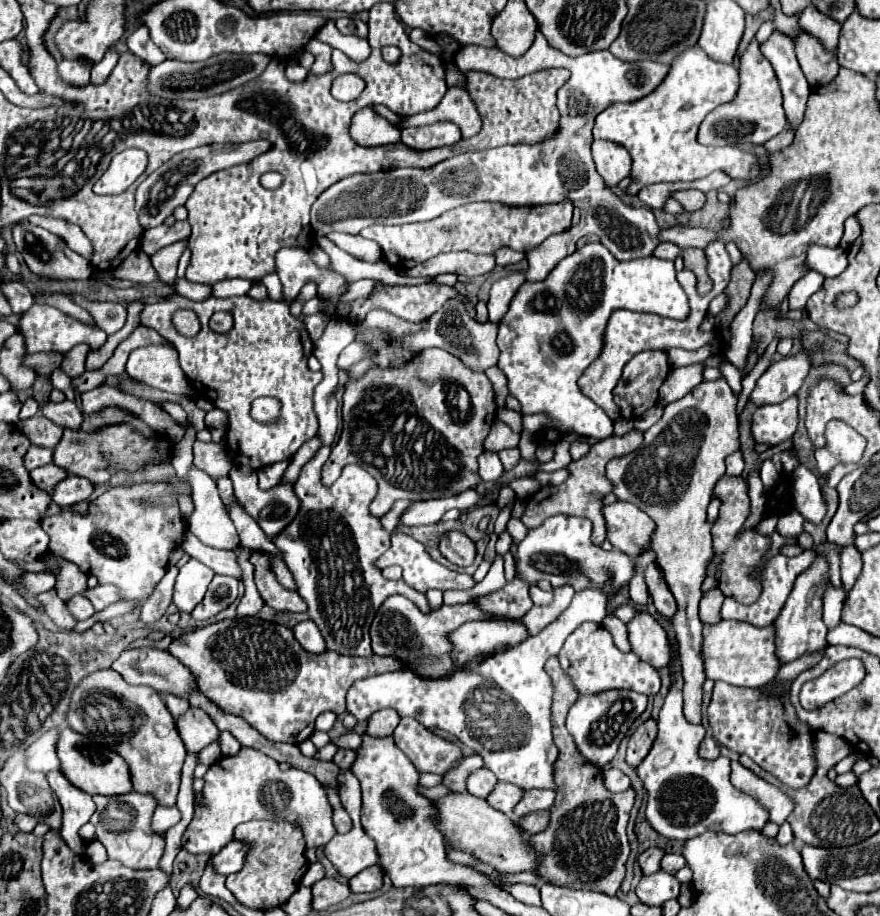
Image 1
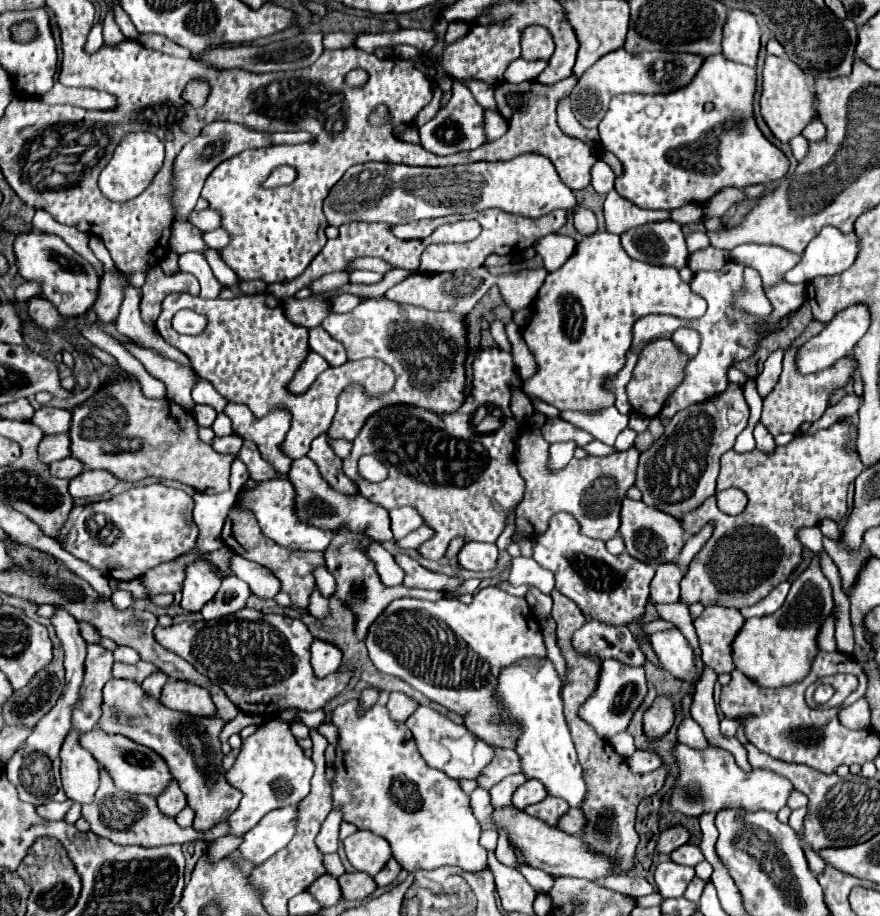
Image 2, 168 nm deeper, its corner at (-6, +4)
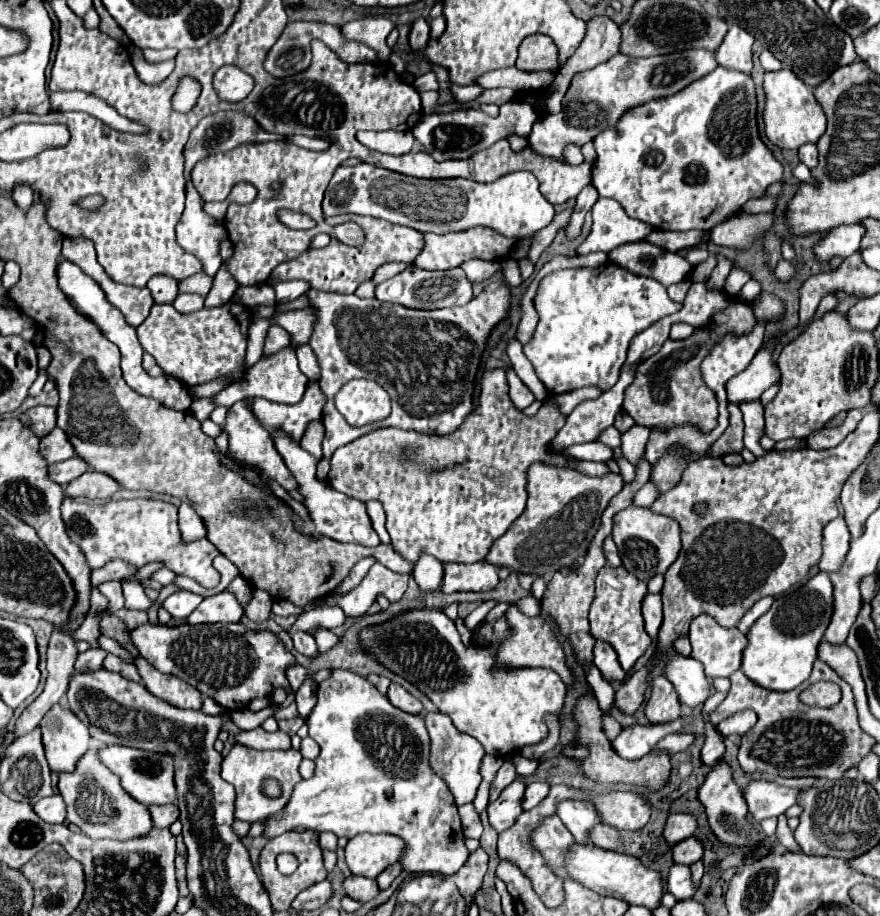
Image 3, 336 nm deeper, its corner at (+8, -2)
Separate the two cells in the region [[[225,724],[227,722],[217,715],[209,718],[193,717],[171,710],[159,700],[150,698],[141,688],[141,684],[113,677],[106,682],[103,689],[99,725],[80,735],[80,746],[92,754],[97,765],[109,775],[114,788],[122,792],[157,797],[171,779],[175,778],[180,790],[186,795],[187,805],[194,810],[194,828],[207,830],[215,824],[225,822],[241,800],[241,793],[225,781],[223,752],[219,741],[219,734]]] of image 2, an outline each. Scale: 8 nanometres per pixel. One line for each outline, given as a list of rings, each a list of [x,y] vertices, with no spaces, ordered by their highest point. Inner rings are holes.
[[[113,677],[103,689],[98,727],[106,733],[123,734],[133,742],[157,752],[186,795],[187,805],[194,810],[194,828],[207,830],[225,822],[241,800],[241,793],[225,781],[223,752],[219,741],[219,734],[225,724],[227,722],[217,715],[209,718],[193,717],[171,710],[159,700],[150,698],[141,684]]]
[[[98,726],[80,735],[80,746],[88,750],[114,783],[114,788],[125,793],[157,797],[171,782],[172,773],[157,752],[133,742],[123,734],[106,733]]]

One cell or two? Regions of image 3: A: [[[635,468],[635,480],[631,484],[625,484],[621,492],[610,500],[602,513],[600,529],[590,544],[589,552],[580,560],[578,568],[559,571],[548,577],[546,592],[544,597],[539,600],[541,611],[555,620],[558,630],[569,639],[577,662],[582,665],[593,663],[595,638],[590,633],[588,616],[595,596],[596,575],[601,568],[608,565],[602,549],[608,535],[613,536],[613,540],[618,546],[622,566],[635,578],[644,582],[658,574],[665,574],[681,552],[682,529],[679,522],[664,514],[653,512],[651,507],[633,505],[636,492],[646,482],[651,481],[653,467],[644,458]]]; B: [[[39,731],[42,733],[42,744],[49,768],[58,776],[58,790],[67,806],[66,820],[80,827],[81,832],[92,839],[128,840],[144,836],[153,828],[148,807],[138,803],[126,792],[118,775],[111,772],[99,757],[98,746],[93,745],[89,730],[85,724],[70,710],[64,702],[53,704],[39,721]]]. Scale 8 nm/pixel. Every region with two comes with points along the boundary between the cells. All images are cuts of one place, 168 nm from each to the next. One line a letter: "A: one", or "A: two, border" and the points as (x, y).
A: two, border (633, 505), (625, 507), (613, 516), (611, 533)
B: two, border (92, 744), (69, 771), (60, 771), (58, 773)

